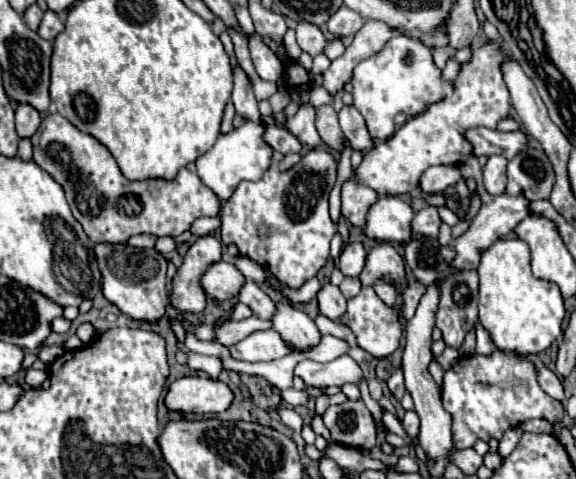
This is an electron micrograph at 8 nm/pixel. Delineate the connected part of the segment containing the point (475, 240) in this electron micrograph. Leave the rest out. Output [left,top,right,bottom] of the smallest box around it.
[451,156,529,272]

